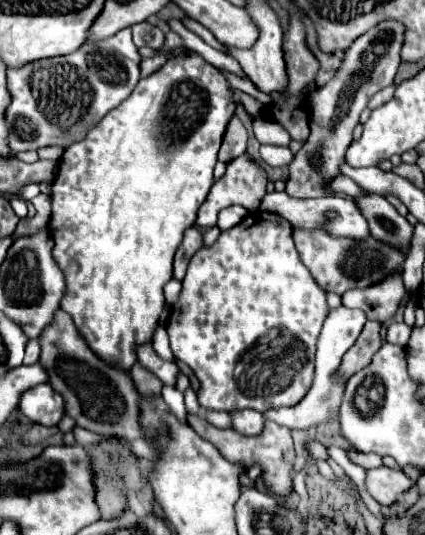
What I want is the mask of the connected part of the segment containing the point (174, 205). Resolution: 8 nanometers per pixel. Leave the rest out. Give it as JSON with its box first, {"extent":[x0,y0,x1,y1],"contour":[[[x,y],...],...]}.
{"extent":[49,53,235,371],"contour":[[[197,53],[179,55],[179,57],[169,59],[159,71],[155,71],[147,79],[141,79],[137,83],[135,91],[129,95],[129,99],[123,101],[119,107],[115,107],[115,111],[107,113],[85,135],[83,141],[69,145],[65,149],[61,161],[59,161],[59,169],[57,169],[53,189],[51,189],[53,213],[51,213],[51,221],[49,221],[49,231],[51,231],[53,243],[55,243],[53,245],[53,259],[57,261],[61,271],[65,273],[65,295],[61,299],[61,309],[73,317],[75,327],[79,329],[79,333],[83,335],[83,339],[87,341],[91,351],[95,351],[95,355],[101,361],[105,361],[107,365],[111,365],[115,369],[129,371],[137,363],[137,347],[153,341],[155,329],[159,325],[159,317],[161,317],[163,307],[165,307],[163,287],[173,277],[173,255],[175,255],[175,251],[183,239],[183,233],[195,225],[197,209],[205,201],[205,197],[209,195],[211,185],[215,183],[213,167],[217,163],[217,151],[221,145],[223,131],[225,131],[233,111],[235,111],[235,101],[233,101],[233,93],[225,81],[225,77]]]}

